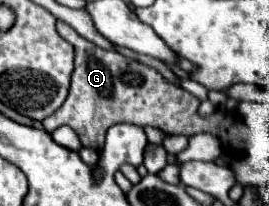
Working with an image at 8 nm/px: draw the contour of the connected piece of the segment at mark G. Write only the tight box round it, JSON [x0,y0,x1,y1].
[43,21,249,159]

